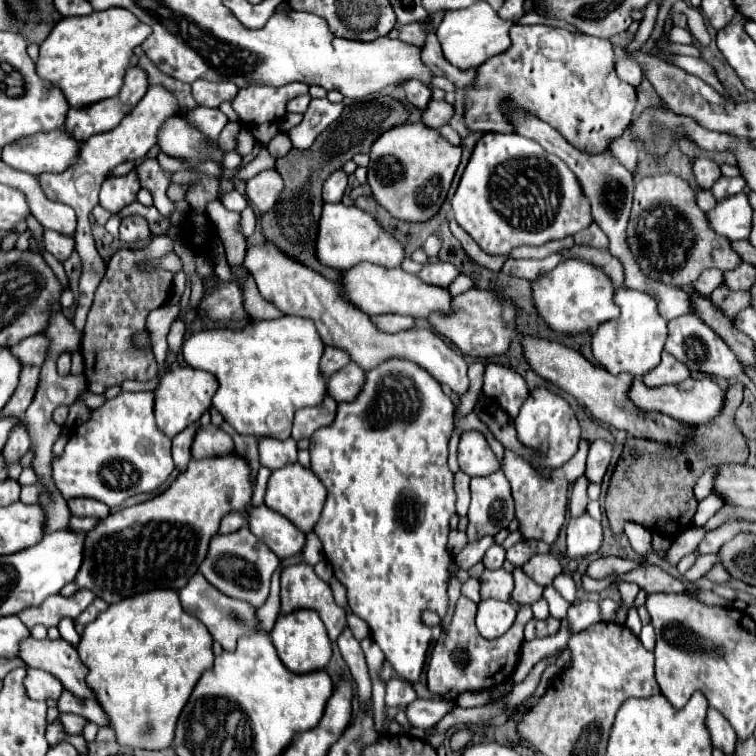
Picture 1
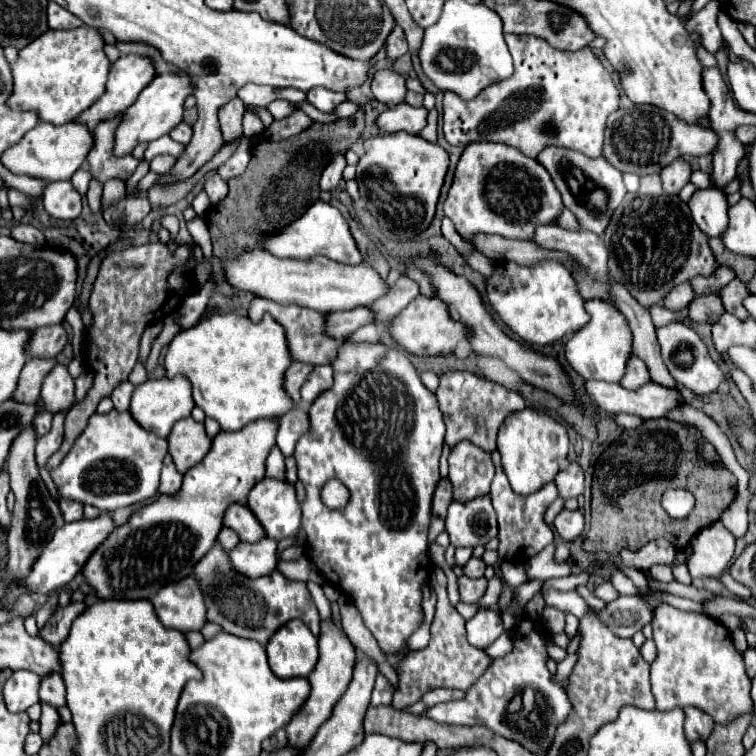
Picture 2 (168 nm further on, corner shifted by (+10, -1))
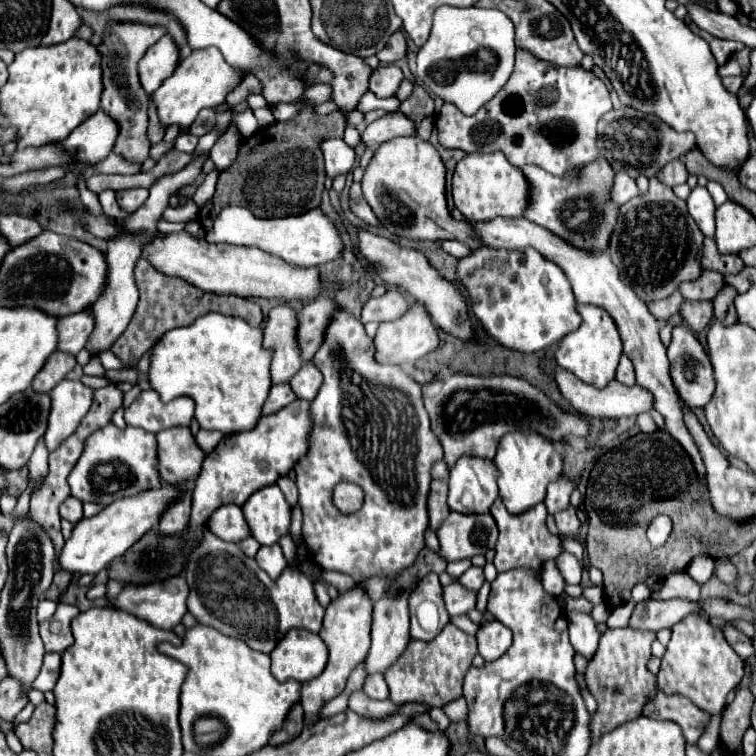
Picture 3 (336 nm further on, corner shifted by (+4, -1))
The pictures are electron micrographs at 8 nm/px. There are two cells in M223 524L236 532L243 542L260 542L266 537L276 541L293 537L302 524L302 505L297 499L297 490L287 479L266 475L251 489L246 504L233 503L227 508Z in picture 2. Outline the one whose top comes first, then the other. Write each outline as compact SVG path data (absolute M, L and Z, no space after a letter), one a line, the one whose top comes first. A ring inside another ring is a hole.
M264 476L248 494L246 505L261 522L267 538L280 541L295 536L302 524L302 505L297 499L295 486L287 479Z
M231 504L226 510L223 524L236 532L240 541L243 542L260 542L263 538L266 538L261 522L257 520L257 517L246 504Z

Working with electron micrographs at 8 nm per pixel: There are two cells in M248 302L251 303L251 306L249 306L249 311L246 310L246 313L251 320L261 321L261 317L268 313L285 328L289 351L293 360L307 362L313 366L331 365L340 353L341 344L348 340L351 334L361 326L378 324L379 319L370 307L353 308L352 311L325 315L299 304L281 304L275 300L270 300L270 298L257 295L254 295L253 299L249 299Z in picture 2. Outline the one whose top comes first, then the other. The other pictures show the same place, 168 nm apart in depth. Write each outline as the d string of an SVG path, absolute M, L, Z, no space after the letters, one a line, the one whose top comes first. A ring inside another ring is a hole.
M254 295L253 299L249 299L248 302L251 303L251 306L249 306L249 311L246 310L246 313L251 320L261 321L261 317L268 313L285 328L289 351L294 361L307 362L313 366L331 365L340 353L341 344L345 340L339 340L337 337L331 337L328 334L326 331L326 315L322 312L295 303L281 304L275 300L270 300L270 298L257 295Z
M370 307L353 308L348 312L334 312L326 315L326 331L331 337L348 340L361 326L378 324L378 317Z

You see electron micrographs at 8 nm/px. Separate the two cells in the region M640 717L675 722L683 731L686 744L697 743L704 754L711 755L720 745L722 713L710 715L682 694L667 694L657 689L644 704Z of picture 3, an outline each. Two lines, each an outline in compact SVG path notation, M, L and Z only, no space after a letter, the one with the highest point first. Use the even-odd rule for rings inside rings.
M657 689L644 704L640 717L675 722L683 731L686 744L695 744L706 731L711 715L682 694L667 694Z
M722 713L712 714L710 721L708 721L706 731L703 731L699 738L697 747L700 748L704 754L711 755L711 752L720 745L720 726L722 723Z

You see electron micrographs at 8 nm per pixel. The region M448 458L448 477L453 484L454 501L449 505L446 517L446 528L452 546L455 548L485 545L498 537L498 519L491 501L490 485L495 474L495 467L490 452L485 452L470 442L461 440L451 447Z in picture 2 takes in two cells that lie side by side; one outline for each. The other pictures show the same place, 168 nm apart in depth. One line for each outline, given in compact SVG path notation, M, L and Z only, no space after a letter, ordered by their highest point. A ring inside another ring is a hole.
M461 440L451 447L448 458L448 477L453 484L454 501L468 502L486 496L495 474L490 452Z
M491 495L468 502L453 501L447 511L445 530L455 548L476 548L498 537L498 519Z

